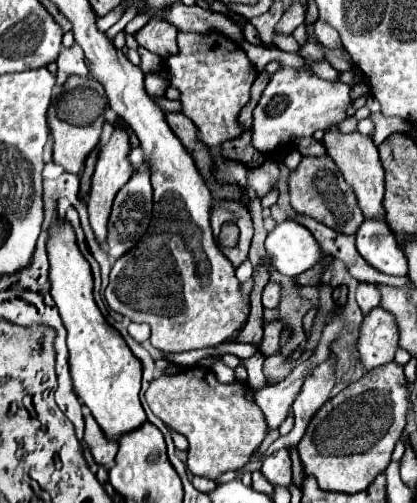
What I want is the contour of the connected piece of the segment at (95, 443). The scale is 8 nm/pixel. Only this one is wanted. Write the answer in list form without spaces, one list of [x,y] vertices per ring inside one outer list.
[[[85,409],[85,443],[95,459],[95,463],[109,467],[115,461],[117,455],[117,445],[111,441],[105,441],[105,435],[101,429],[97,429],[97,421],[93,421],[93,415]]]

